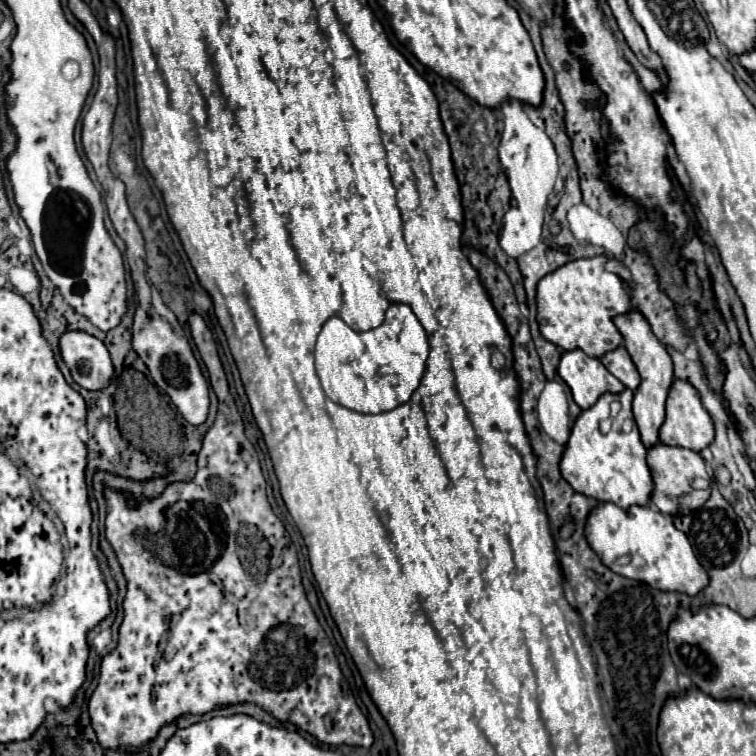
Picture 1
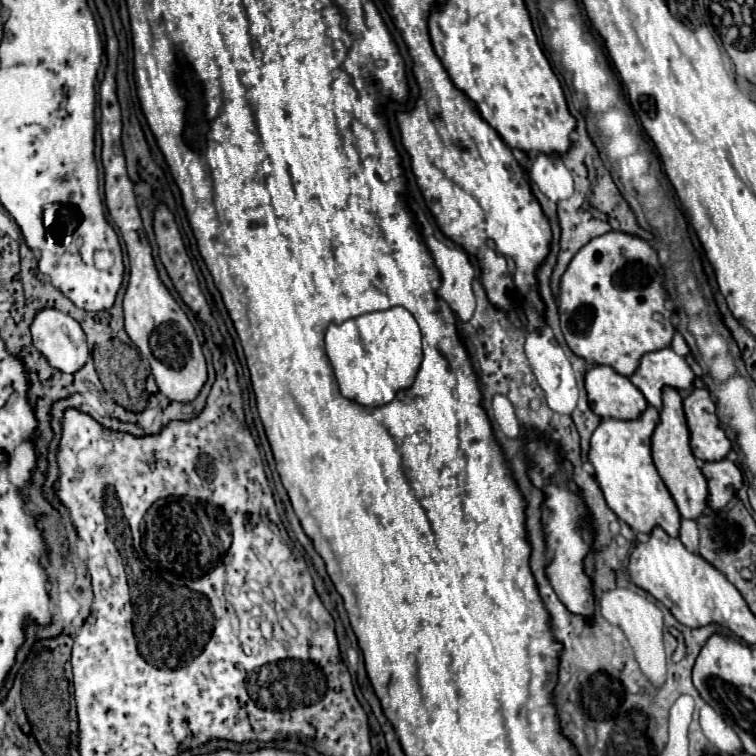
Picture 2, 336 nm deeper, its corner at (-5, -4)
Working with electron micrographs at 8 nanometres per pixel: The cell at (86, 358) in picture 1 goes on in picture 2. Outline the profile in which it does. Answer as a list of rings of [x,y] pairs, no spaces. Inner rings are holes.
[[[41,309],[33,321],[31,321],[31,339],[33,339],[33,347],[47,359],[47,363],[63,373],[75,373],[79,371],[87,359],[89,359],[89,349],[87,349],[87,341],[85,341],[85,333],[81,329],[81,325],[69,317],[67,313],[61,313],[59,309]]]

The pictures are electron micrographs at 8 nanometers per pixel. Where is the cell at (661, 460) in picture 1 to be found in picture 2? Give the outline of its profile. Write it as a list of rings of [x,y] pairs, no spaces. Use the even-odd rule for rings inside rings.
[[[729,459],[705,463],[701,471],[709,481],[711,509],[723,509],[731,501],[731,497],[735,497],[735,493],[743,487],[743,475],[739,467]]]

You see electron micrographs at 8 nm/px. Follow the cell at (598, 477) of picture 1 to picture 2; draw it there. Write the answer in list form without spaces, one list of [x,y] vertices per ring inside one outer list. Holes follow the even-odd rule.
[[[647,407],[647,411],[633,421],[603,419],[591,437],[589,459],[595,467],[595,479],[601,485],[607,505],[621,521],[637,533],[649,535],[655,527],[661,527],[669,537],[679,537],[679,509],[651,459],[651,435],[657,423],[659,411],[655,407]]]

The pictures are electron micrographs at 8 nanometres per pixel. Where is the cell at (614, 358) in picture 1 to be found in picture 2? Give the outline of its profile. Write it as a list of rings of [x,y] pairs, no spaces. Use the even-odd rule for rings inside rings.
[[[671,347],[647,353],[641,359],[637,371],[629,377],[631,383],[645,395],[649,405],[661,409],[661,391],[663,387],[673,389],[691,389],[695,373],[685,357],[677,355]]]

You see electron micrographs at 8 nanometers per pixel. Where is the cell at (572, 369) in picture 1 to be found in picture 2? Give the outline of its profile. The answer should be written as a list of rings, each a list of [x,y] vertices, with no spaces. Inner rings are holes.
[[[595,365],[593,369],[589,369],[585,387],[593,411],[605,419],[615,417],[631,421],[641,417],[641,413],[649,405],[643,393],[613,367]]]

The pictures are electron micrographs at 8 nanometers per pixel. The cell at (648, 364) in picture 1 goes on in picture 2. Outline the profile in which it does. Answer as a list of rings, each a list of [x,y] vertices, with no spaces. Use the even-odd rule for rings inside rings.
[[[665,387],[663,389],[663,409],[661,409],[661,421],[653,433],[653,461],[655,467],[661,475],[661,479],[665,481],[669,493],[673,495],[679,513],[683,519],[699,519],[705,509],[707,509],[707,479],[701,473],[697,459],[691,453],[689,447],[689,427],[685,421],[685,413],[683,413],[683,399],[675,389]]]

